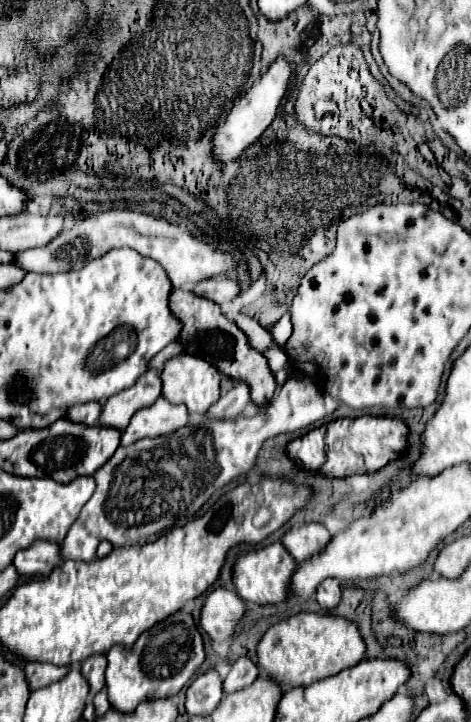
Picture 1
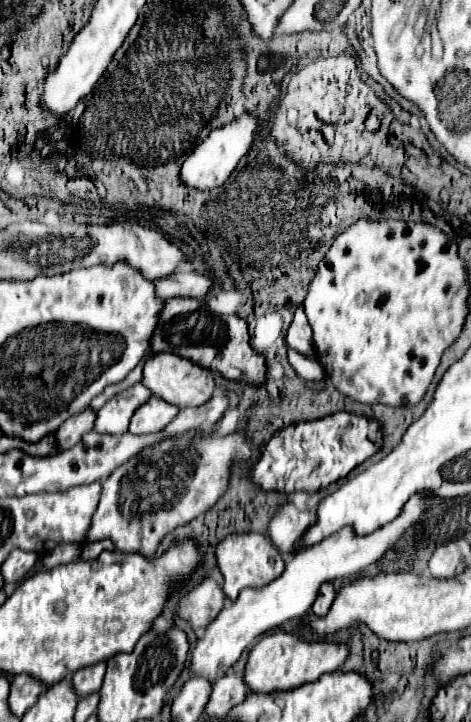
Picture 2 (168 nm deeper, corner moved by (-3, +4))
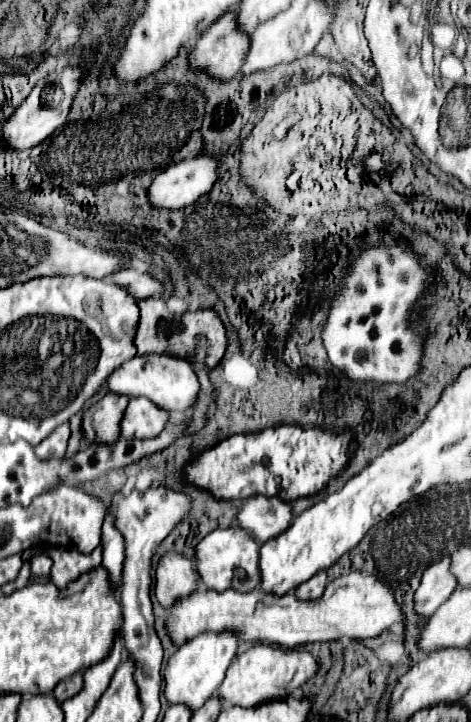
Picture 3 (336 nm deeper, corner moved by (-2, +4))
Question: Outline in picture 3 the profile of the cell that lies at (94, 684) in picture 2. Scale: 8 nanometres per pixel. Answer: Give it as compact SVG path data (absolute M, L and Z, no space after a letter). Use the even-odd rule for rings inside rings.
M74 673L74 677L68 677L66 681L60 681L56 685L54 695L56 695L58 703L62 703L62 701L78 695L82 691L82 687L84 687L84 673Z

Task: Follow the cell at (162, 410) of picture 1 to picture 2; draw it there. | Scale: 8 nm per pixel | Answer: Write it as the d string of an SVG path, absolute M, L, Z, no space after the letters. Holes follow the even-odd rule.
M149 397L147 403L143 403L135 415L131 417L129 431L135 435L143 433L157 433L161 431L173 417L179 413L175 405L169 405L167 401L161 401L159 397Z

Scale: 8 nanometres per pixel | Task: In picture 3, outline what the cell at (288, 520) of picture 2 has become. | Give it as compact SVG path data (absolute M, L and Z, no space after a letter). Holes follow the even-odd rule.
M250 497L238 513L238 525L244 527L258 543L282 535L292 523L292 505L282 497Z

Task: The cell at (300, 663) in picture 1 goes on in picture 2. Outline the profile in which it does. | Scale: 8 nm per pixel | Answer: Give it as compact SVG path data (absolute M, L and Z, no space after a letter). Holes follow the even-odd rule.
M275 631L265 635L255 647L249 651L247 665L243 671L243 681L251 693L273 693L273 691L287 691L299 685L317 681L321 675L337 671L343 661L347 659L347 647L337 643L321 643L321 641L303 641L297 635Z

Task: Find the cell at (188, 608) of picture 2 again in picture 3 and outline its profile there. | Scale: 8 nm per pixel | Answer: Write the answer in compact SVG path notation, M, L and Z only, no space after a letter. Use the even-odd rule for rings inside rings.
M168 553L160 559L156 569L156 599L164 609L172 609L180 599L190 597L198 589L200 575L190 559L178 553Z

